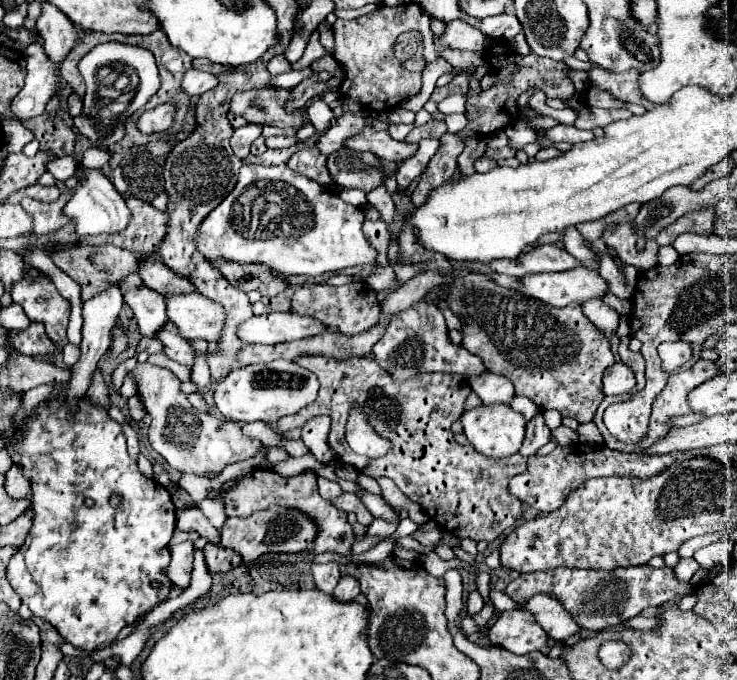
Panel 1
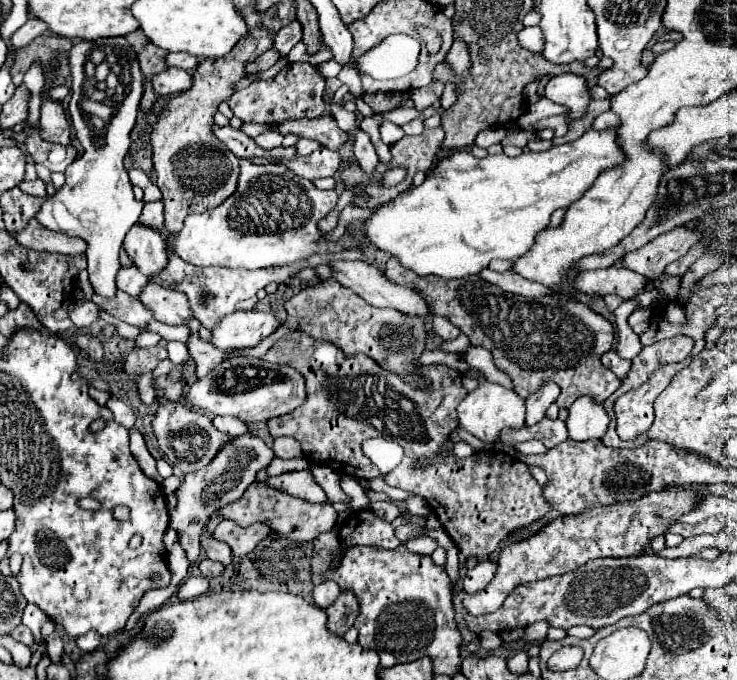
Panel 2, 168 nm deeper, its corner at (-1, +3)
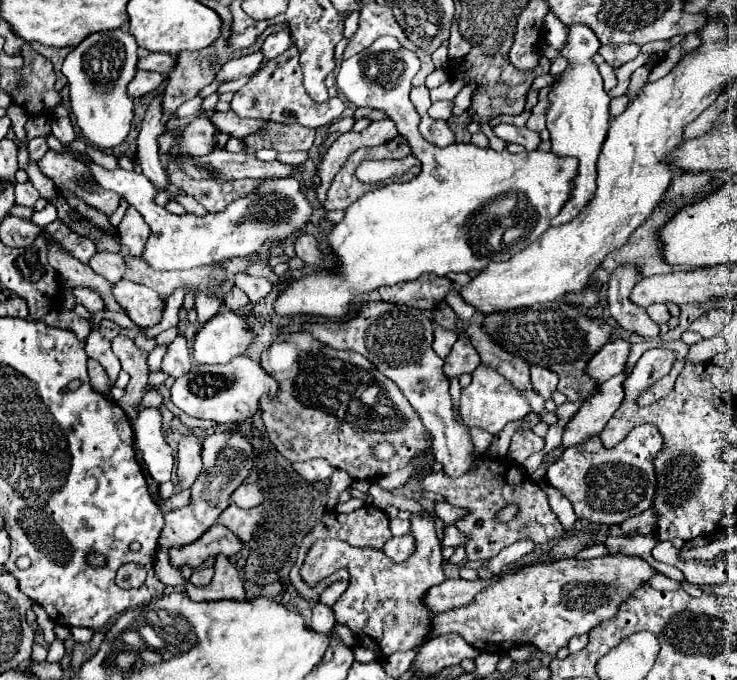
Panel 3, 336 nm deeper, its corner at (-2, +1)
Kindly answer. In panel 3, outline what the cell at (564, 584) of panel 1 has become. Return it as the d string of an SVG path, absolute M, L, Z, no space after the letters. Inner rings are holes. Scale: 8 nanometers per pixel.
M623 554L593 560L563 558L535 562L517 572L503 574L495 584L479 592L471 604L433 616L431 636L427 640L457 632L481 652L503 654L513 646L533 644L541 652L555 656L557 650L567 648L573 636L587 634L603 620L615 616L619 604L653 574L657 570L645 560Z

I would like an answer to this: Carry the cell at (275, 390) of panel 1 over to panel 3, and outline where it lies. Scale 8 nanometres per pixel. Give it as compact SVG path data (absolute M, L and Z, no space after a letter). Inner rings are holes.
M237 356L227 364L215 366L195 366L183 376L179 376L171 386L171 402L187 412L189 416L201 420L213 420L217 424L243 422L253 416L259 408L259 400L263 394L275 394L277 382L247 356Z

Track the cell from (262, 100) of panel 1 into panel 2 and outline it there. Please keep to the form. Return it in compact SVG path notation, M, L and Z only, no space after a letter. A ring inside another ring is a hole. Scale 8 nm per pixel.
M294 62L284 66L278 76L270 80L260 80L248 88L236 90L228 100L234 116L242 122L284 122L296 118L318 118L324 112L322 92L326 88L324 78L306 62Z

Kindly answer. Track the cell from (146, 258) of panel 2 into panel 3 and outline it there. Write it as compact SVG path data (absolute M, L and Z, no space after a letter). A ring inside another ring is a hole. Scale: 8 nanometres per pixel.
M127 208L123 220L117 226L117 234L121 238L121 244L129 250L131 256L141 256L143 246L151 232L149 232L143 216L139 216L139 212L135 208Z

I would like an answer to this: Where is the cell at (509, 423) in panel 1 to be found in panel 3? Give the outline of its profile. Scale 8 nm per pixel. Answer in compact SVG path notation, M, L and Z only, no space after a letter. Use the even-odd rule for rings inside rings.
M479 364L477 370L471 374L473 382L461 390L461 400L459 400L459 414L463 424L469 428L483 428L489 434L497 434L505 424L521 420L531 412L527 398L517 390L505 376L501 376L495 368L487 364Z

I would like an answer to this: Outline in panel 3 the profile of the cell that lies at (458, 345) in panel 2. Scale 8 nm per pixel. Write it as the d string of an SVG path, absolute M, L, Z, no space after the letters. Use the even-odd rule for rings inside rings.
M459 338L451 350L451 354L445 358L445 374L451 376L461 376L461 374L471 374L477 366L481 364L477 350L467 338Z

